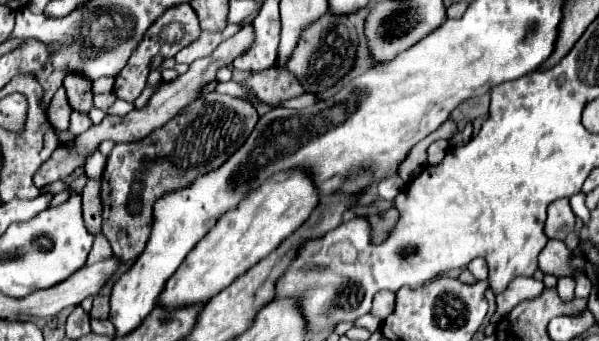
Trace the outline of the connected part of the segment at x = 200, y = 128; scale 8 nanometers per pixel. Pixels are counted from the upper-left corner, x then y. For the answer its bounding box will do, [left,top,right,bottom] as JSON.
[102,93,258,263]

